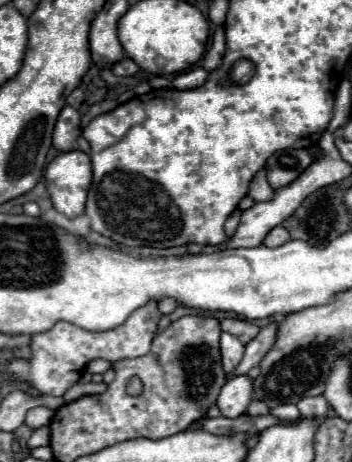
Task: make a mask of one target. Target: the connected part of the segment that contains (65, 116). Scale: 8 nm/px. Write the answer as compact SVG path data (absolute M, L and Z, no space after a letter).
M63 107L59 113L59 119L55 123L55 133L53 133L53 147L59 153L75 149L75 143L81 135L81 115L73 107Z

